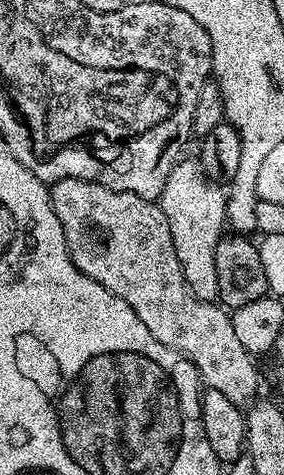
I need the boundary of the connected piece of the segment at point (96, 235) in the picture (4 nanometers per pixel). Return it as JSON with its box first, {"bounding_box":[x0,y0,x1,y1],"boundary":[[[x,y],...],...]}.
{"bounding_box":[50,178,259,406],"boundary":[[[64,178],[50,188],[50,205],[56,210],[56,218],[60,218],[60,226],[64,226],[64,238],[75,266],[88,274],[92,282],[100,282],[104,290],[128,302],[136,318],[140,318],[140,322],[152,330],[152,338],[164,342],[164,346],[192,361],[206,388],[220,390],[228,402],[239,406],[249,405],[259,395],[255,357],[246,352],[244,346],[240,346],[240,338],[236,338],[236,330],[232,330],[230,312],[217,303],[198,300],[186,285],[180,258],[176,258],[176,246],[172,246],[168,218],[155,201],[145,200],[136,194],[117,192],[87,180]]]}

